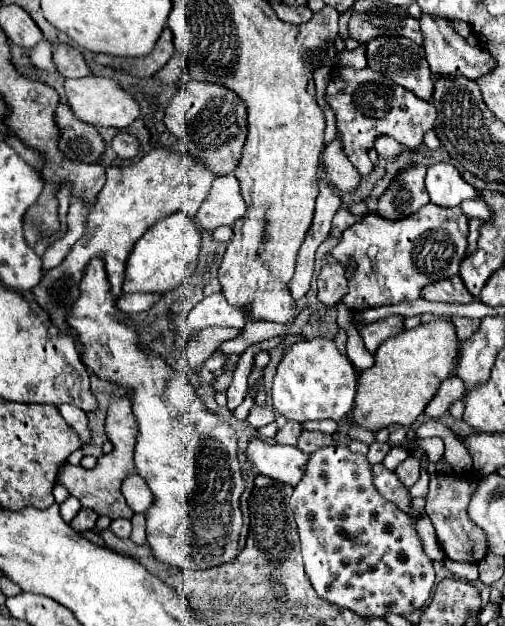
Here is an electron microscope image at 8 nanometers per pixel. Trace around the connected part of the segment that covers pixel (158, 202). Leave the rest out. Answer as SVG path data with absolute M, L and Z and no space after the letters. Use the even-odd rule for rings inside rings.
M153 149L141 161L131 163L127 167L109 167L107 181L97 195L97 207L89 217L87 233L81 241L73 245L73 249L59 267L43 273L41 283L33 289L37 305L49 313L53 325L59 327L59 333L73 335L73 329L67 325L67 311L73 307L73 301L79 299L79 283L85 275L85 267L89 265L89 261L93 257L103 259L111 291L115 297L121 297L127 259L139 237L159 219L175 211L183 211L193 217L209 195L213 179L215 175L191 155L171 153L165 149Z

